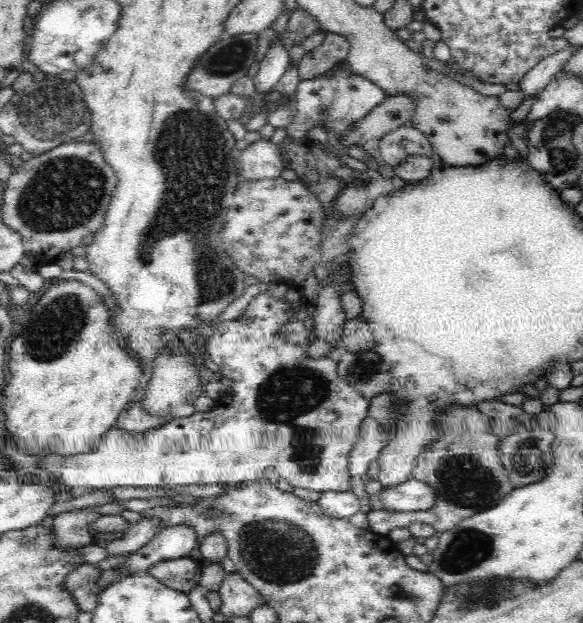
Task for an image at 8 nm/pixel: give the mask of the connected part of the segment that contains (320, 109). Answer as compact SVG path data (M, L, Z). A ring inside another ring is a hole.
M344 68L344 72L336 72L330 80L300 80L296 95L296 108L298 108L298 116L287 126L286 131L292 138L300 140L304 138L308 130L312 130L314 126L322 126L322 122L326 120L328 126L332 130L340 130L346 132L354 123L354 120L362 119L372 108L382 103L386 99L384 91L378 88L373 82L368 82L366 77L358 78L354 72Z

